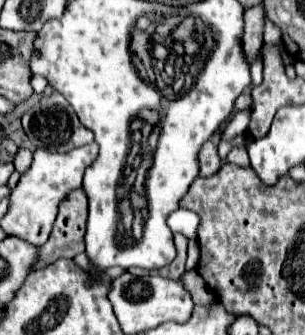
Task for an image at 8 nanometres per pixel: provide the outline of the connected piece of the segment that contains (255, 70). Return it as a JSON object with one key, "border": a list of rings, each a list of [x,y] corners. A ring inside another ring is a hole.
{"border":[[[263,46],[260,48],[260,55],[258,56],[258,59],[250,66],[250,73],[252,77],[252,85],[250,85],[250,89],[252,87],[258,86],[263,79]]]}

